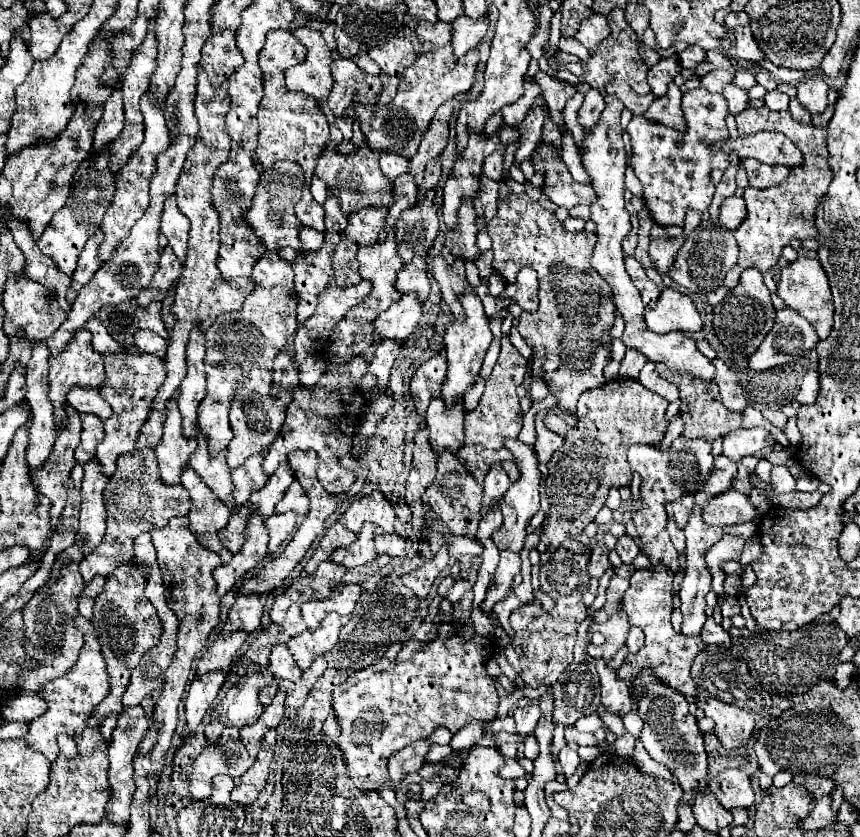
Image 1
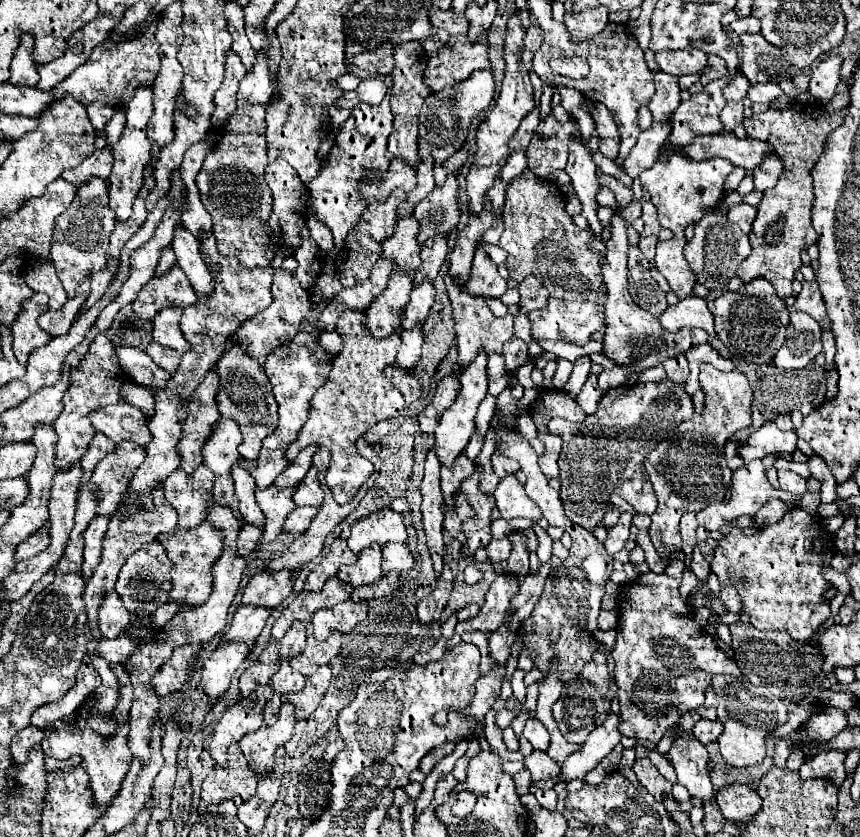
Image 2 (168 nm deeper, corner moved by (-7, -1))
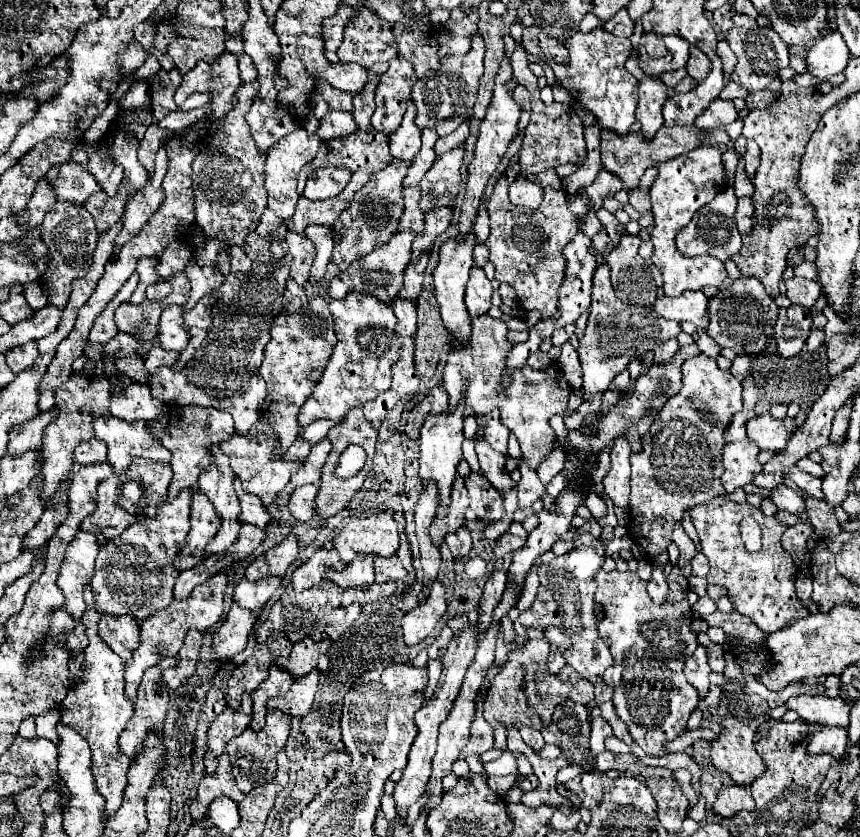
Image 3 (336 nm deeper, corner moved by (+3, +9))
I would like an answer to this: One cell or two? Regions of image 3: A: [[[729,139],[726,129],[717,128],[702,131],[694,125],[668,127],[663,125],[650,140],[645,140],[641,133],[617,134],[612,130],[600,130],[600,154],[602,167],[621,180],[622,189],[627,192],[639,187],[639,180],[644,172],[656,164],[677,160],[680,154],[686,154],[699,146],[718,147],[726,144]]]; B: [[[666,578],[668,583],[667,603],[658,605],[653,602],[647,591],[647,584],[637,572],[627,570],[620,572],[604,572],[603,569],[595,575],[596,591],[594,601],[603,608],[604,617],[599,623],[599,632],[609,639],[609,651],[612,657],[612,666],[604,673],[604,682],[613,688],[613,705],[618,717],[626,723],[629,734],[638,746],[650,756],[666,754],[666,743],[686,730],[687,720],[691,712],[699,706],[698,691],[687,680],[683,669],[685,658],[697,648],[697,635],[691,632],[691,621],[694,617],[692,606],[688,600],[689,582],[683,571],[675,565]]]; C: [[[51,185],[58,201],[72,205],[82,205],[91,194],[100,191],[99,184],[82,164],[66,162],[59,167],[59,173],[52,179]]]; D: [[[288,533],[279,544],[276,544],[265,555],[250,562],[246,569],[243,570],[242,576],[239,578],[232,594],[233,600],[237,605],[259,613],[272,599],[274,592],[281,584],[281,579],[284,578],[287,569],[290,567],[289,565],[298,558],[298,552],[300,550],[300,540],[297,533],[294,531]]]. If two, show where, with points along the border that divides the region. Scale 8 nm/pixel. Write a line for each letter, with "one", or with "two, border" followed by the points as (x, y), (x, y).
A: one
B: one
C: one
D: two, border (242, 576), (250, 580), (267, 577), (270, 574), (281, 578)

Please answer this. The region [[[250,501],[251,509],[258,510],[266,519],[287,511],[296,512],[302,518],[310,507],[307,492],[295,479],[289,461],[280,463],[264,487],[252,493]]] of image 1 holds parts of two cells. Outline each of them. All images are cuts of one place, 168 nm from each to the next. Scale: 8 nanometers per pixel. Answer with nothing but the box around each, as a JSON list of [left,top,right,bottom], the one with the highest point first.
[[251,461,295,519],[275,479,310,518]]

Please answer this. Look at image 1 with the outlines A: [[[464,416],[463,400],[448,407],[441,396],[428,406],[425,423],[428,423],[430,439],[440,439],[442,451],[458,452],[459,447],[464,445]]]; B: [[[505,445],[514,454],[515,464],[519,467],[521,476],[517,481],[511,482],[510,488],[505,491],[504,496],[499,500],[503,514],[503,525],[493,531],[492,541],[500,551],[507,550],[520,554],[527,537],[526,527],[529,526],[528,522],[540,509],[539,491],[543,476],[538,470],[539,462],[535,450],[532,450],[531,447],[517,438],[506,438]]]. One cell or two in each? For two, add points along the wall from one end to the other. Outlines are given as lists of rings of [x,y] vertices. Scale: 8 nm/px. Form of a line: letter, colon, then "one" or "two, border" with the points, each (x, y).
A: one
B: one

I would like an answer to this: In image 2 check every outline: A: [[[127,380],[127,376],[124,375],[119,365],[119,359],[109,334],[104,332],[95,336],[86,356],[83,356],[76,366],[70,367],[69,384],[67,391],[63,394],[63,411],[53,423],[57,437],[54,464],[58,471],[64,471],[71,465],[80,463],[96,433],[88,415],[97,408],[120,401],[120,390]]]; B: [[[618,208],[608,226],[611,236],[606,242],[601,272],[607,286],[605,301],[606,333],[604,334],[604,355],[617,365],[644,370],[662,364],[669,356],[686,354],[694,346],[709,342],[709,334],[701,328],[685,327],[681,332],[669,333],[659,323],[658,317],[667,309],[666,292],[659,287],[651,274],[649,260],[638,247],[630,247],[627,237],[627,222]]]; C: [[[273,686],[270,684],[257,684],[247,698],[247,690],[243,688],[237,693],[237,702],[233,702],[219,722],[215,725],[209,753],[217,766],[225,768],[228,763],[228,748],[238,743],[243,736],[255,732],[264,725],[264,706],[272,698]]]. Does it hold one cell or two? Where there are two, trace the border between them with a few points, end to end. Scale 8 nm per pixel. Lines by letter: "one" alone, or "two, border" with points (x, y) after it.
A: one
B: two, border (629, 246), (627, 250), (628, 291), (636, 303), (657, 317)
C: one

